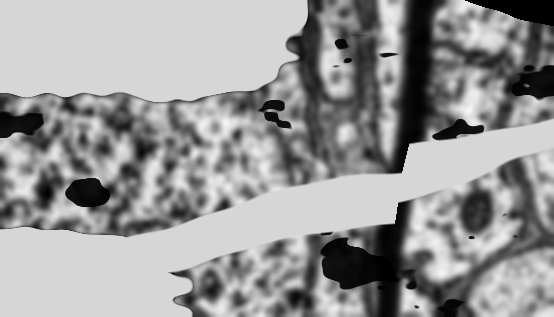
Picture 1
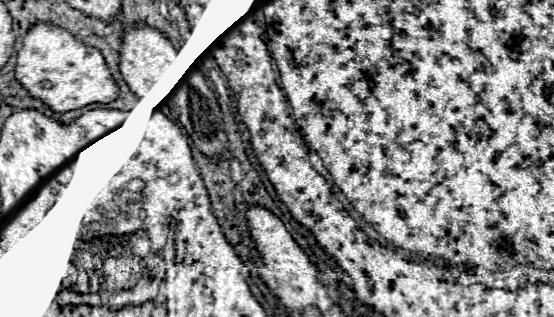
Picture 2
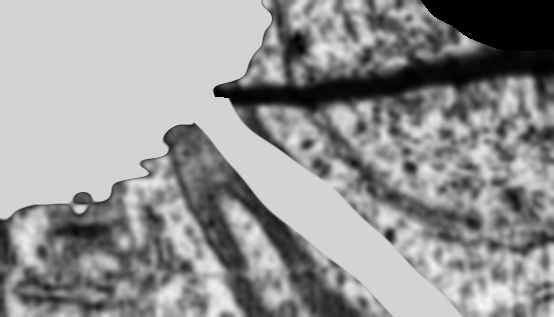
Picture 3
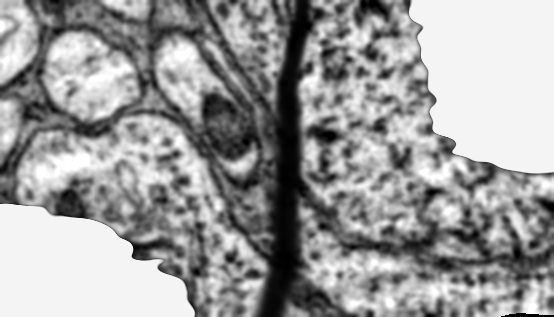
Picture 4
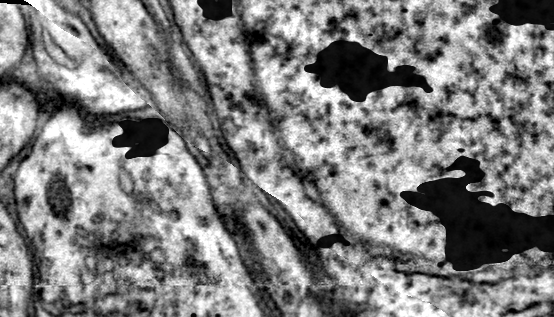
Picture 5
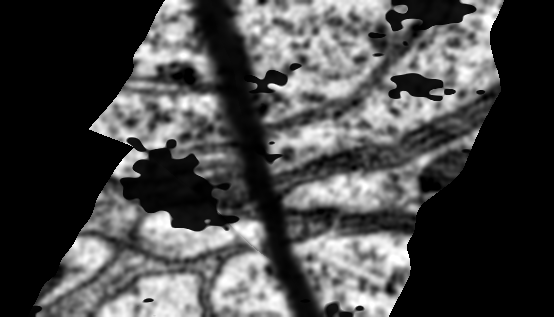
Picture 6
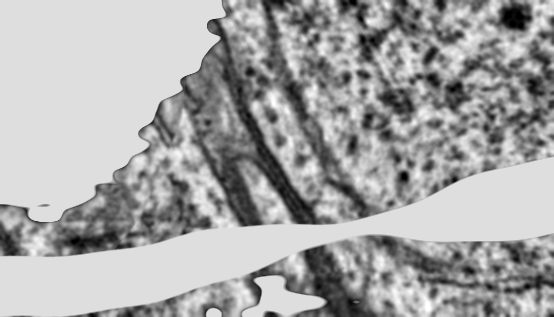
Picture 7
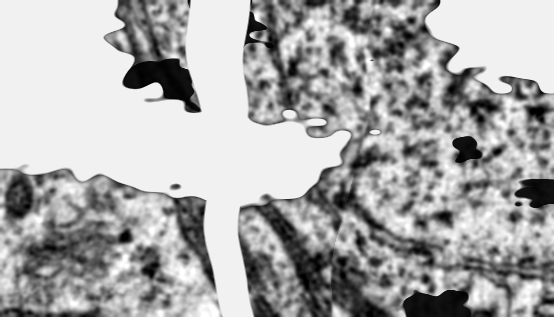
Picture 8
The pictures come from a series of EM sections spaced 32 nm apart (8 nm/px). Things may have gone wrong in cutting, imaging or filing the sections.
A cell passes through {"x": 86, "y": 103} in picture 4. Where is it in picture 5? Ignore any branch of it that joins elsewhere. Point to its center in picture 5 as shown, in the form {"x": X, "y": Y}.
{"x": 102, "y": 83}

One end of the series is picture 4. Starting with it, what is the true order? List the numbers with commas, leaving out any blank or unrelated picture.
4, 6, 2, 3, 7, 5, 1, 8

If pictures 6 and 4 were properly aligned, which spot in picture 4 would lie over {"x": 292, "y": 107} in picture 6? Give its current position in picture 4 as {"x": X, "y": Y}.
{"x": 321, "y": 192}

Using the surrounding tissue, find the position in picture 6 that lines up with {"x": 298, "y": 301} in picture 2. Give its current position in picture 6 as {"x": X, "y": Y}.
{"x": 378, "y": 200}

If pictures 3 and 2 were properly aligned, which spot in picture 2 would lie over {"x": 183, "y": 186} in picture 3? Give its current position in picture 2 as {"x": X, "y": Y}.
{"x": 208, "y": 195}

